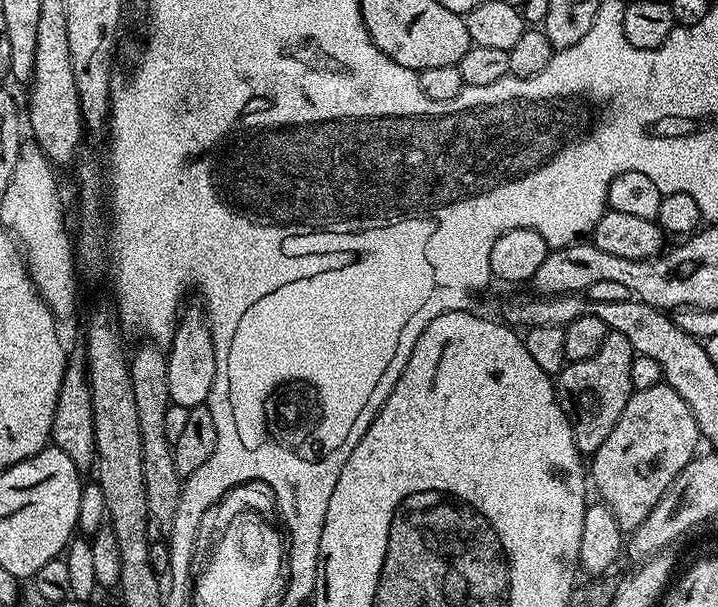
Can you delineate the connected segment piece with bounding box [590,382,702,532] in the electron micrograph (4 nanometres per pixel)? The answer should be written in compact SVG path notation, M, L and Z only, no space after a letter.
M661 382L641 392L633 391L622 418L610 430L610 438L590 456L591 483L600 491L599 499L618 518L621 529L631 532L646 520L674 478L697 455L699 444L700 428L678 390Z

